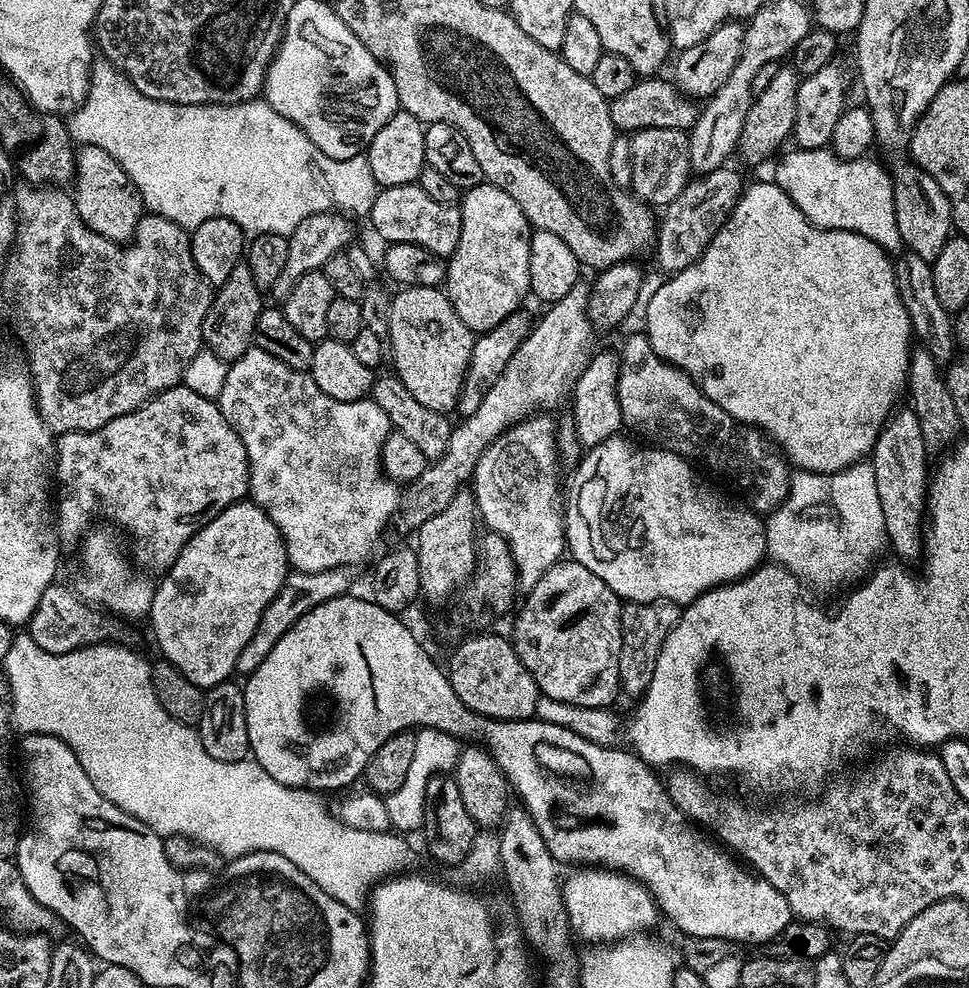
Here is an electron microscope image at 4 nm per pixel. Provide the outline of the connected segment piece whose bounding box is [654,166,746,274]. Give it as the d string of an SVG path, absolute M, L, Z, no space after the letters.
M732 166L705 172L699 178L689 179L682 194L678 194L674 202L666 205L666 211L663 213L665 216L661 215L658 220L654 253L656 252L656 264L664 274L680 272L706 251L708 243L715 238L736 203L740 201L745 187L745 181L740 181L739 174Z

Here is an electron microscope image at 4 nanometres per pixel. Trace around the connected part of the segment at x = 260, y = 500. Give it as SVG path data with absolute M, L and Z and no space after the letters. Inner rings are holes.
M251 346L237 360L229 363L226 382L222 386L222 394L219 398L220 413L230 422L230 426L242 438L242 446L246 446L246 458L248 459L248 491L251 503L266 513L278 526L278 530L284 539L289 565L298 572L321 572L322 570L334 570L335 568L355 569L355 564L364 564L368 559L373 559L372 551L380 540L380 535L388 528L395 512L402 508L402 488L399 483L389 480L380 466L382 446L386 442L390 431L390 425L386 414L370 398L342 402L338 398L330 398L330 394L322 394L318 386L313 382L307 371L286 366L286 362L278 362L274 354L266 354L266 350Z

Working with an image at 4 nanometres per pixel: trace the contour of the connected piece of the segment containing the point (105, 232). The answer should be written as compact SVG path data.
M81 145L75 151L74 199L79 216L88 228L102 234L107 240L125 244L132 239L137 224L144 215L140 192L116 159L101 147Z

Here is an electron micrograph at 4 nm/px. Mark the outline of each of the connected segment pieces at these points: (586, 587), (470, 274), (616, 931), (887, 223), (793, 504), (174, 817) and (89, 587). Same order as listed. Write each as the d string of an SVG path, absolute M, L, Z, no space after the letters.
M561 562L551 568L541 580L527 593L528 596L524 600L524 605L520 608L520 613L516 616L516 625L510 631L510 639L512 645L516 648L518 658L522 662L522 666L526 666L526 670L530 670L530 674L534 678L536 687L541 693L550 698L554 698L558 702L566 702L567 704L577 704L578 706L586 706L587 708L607 708L613 702L616 692L621 691L620 675L618 674L618 650L620 649L620 610L622 601L619 596L614 595L610 590L610 586L606 586L606 582L602 582L602 578L598 578L594 574L590 574L590 570L586 570L586 566L575 562Z
M490 183L477 184L467 189L458 204L462 218L462 234L458 246L446 264L446 291L448 301L454 306L458 318L466 322L473 334L488 332L502 322L511 312L517 311L530 292L530 242L533 229L528 223L522 206L498 186Z
M584 866L563 881L563 898L571 931L592 942L615 942L633 933L647 933L656 924L658 905L652 893L631 875L603 866Z
M826 148L792 150L781 155L774 182L811 224L862 234L879 244L897 237L891 175L886 168L873 164L869 157L842 160Z
M857 462L850 465L848 468L843 468L840 472L793 471L788 481L788 496L780 503L780 506L775 508L767 517L764 525L764 533L766 534L766 542L768 543L767 555L771 557L771 559L773 556L773 558L776 559L773 561L775 561L779 567L785 568L787 572L792 573L797 580L803 582L807 587L809 584L810 587L817 588L820 592L828 592L831 588L838 587L839 584L849 583L848 585L851 585L853 582L859 581L861 577L873 567L872 559L874 559L880 551L885 551L886 548L884 519L882 518L882 502L878 502L878 486L874 482L874 470L872 469L871 463Z
M27 634L13 635L12 645L6 658L2 661L2 668L5 672L3 675L8 682L12 705L12 723L15 731L20 734L46 734L66 742L66 746L70 746L70 750L74 750L78 762L82 762L82 770L86 770L90 782L94 782L96 789L107 800L114 802L114 806L118 806L126 814L138 818L146 826L150 826L150 830L157 832L160 837L189 836L210 846L221 858L235 858L251 852L273 852L294 862L294 866L298 866L298 870L302 870L302 874L306 874L306 878L313 880L319 888L326 890L326 894L330 894L336 901L342 902L352 911L361 911L362 904L367 903L376 884L391 877L394 873L407 869L404 867L409 864L412 852L407 842L394 834L395 832L390 830L386 832L355 830L354 827L346 826L339 818L334 818L333 813L332 816L328 813L327 806L316 797L319 795L315 791L287 788L282 782L270 778L270 774L266 774L266 770L255 758L238 762L218 762L218 758L210 758L210 754L206 754L206 746L202 746L199 731L191 724L183 724L170 718L170 714L166 714L162 702L158 702L158 694L154 694L154 686L152 685L152 664L149 661L144 661L138 653L131 652L130 649L124 647L128 646L109 642L107 644L92 644L88 648L79 648L77 652L70 654L50 654L38 647L32 641L31 636Z
M89 531L79 544L80 569L70 579L76 595L125 621L133 622L132 620L140 620L143 616L145 619L152 611L152 599L156 593L156 584L148 577L151 575L137 567L130 556L128 561L128 556L120 549L119 542L108 532Z

